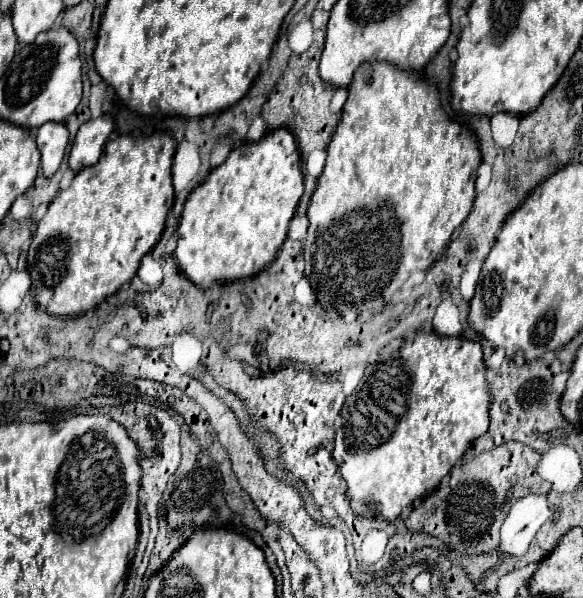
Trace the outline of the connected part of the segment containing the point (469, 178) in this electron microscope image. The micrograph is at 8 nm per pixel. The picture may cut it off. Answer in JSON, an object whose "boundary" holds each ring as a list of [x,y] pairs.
{"boundary":[[[370,62],[362,64],[356,74],[352,84],[348,86],[348,100],[342,110],[342,120],[332,136],[332,142],[328,146],[328,160],[324,166],[322,176],[318,178],[314,196],[308,206],[308,218],[310,218],[310,228],[304,244],[304,256],[328,256],[328,280],[322,282],[322,306],[316,298],[316,304],[312,308],[362,308],[362,312],[380,312],[392,296],[404,286],[408,280],[410,272],[414,270],[428,270],[438,254],[446,248],[450,242],[454,230],[466,220],[466,216],[472,210],[472,196],[474,196],[474,180],[476,180],[476,170],[478,170],[478,142],[472,130],[452,124],[444,114],[440,106],[440,96],[434,84],[428,80],[420,78],[418,74],[406,74],[400,72],[396,66],[388,62]]]}

